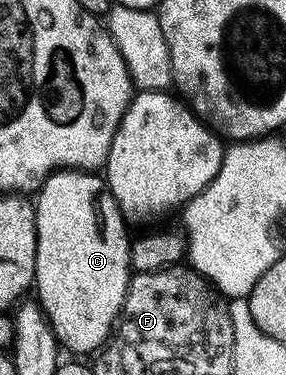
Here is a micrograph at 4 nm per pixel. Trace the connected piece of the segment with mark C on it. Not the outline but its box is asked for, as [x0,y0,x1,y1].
[34,170,130,353]

